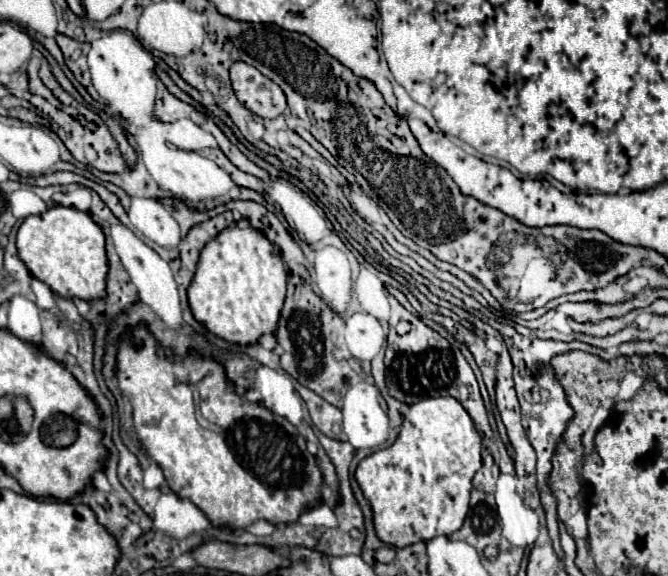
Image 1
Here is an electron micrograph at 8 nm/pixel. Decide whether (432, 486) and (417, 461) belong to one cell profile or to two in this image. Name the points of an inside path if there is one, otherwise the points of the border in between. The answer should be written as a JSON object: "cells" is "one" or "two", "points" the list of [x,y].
{"cells":"one","points":[[419,488]]}

